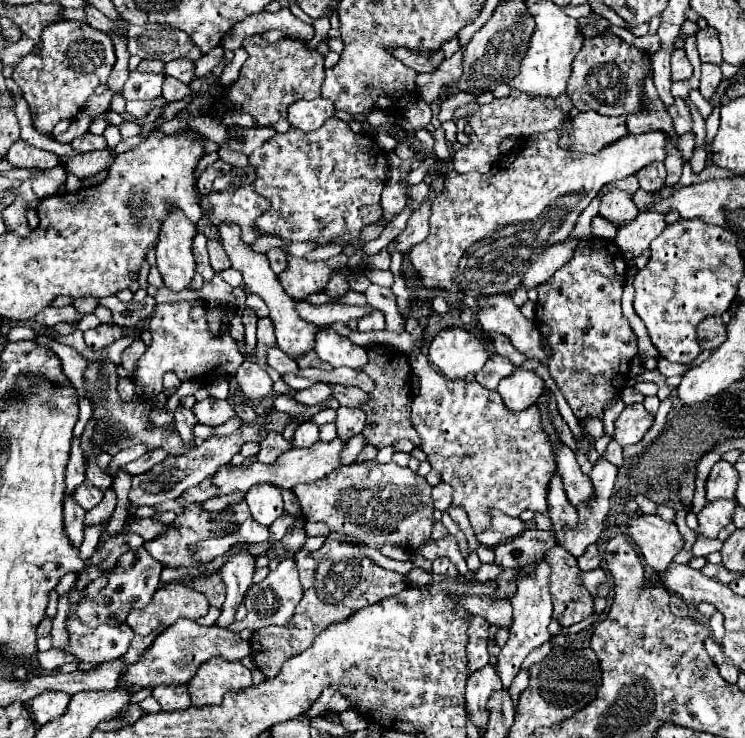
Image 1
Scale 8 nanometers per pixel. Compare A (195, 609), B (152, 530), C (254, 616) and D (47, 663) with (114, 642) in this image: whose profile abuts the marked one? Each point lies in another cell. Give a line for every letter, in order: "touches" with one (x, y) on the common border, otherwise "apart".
A: touches (131, 640)
B: apart
C: apart
D: touches (73, 654)

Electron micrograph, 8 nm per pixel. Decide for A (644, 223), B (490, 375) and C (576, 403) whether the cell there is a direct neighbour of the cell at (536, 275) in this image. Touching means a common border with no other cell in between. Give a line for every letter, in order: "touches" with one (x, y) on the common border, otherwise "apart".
A: apart
B: apart
C: touches (561, 266)

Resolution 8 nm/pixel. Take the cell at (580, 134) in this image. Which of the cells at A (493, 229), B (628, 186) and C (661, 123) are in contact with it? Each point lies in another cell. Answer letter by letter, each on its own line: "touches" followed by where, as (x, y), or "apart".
A: touches (586, 151)
B: apart
C: touches (626, 125)

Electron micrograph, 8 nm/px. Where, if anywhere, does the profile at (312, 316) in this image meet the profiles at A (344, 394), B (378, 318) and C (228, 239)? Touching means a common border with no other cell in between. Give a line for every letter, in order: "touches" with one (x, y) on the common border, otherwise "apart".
A: apart
B: touches (365, 314)
C: touches (304, 319)

